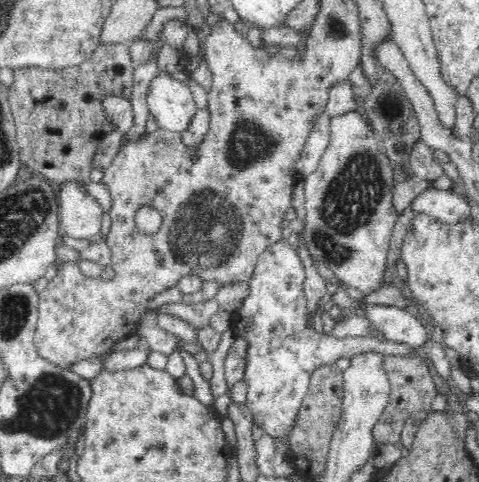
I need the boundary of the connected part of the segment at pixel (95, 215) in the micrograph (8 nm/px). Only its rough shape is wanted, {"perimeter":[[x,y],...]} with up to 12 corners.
{"perimeter":[[77,184],[59,188],[61,232],[90,240],[104,209]]}

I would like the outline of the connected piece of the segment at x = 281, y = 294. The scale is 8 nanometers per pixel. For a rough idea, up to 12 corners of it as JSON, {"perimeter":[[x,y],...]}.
{"perimeter":[[262,252],[231,329],[246,343],[253,420],[281,438],[311,374],[414,350],[312,328],[299,254]]}

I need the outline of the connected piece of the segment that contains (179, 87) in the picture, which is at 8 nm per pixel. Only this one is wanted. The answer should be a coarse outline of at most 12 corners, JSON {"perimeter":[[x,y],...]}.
{"perimeter":[[161,68],[146,102],[156,125],[180,133],[197,109],[191,87]]}

